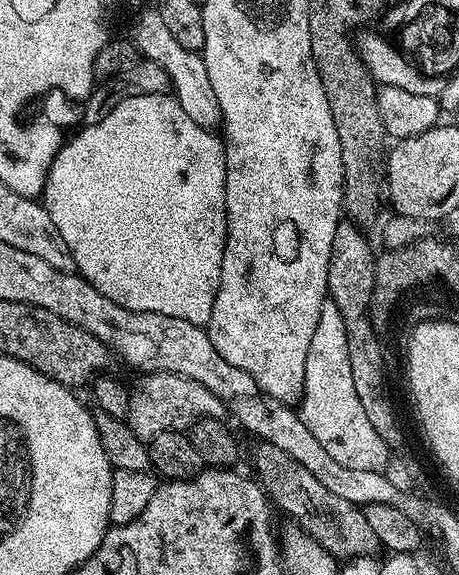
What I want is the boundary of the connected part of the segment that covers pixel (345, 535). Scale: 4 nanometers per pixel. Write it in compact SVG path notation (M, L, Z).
M263 441L255 445L257 447L252 451L255 478L264 488L264 494L279 510L281 507L292 518L289 520L295 526L307 531L310 537L317 539L327 551L337 557L372 557L377 554L374 529L370 529L370 524L366 522L363 507L330 493L330 489L326 489L326 485L322 485L322 481L318 481L314 473L309 473L302 465L298 465L294 457L282 453L278 445Z

